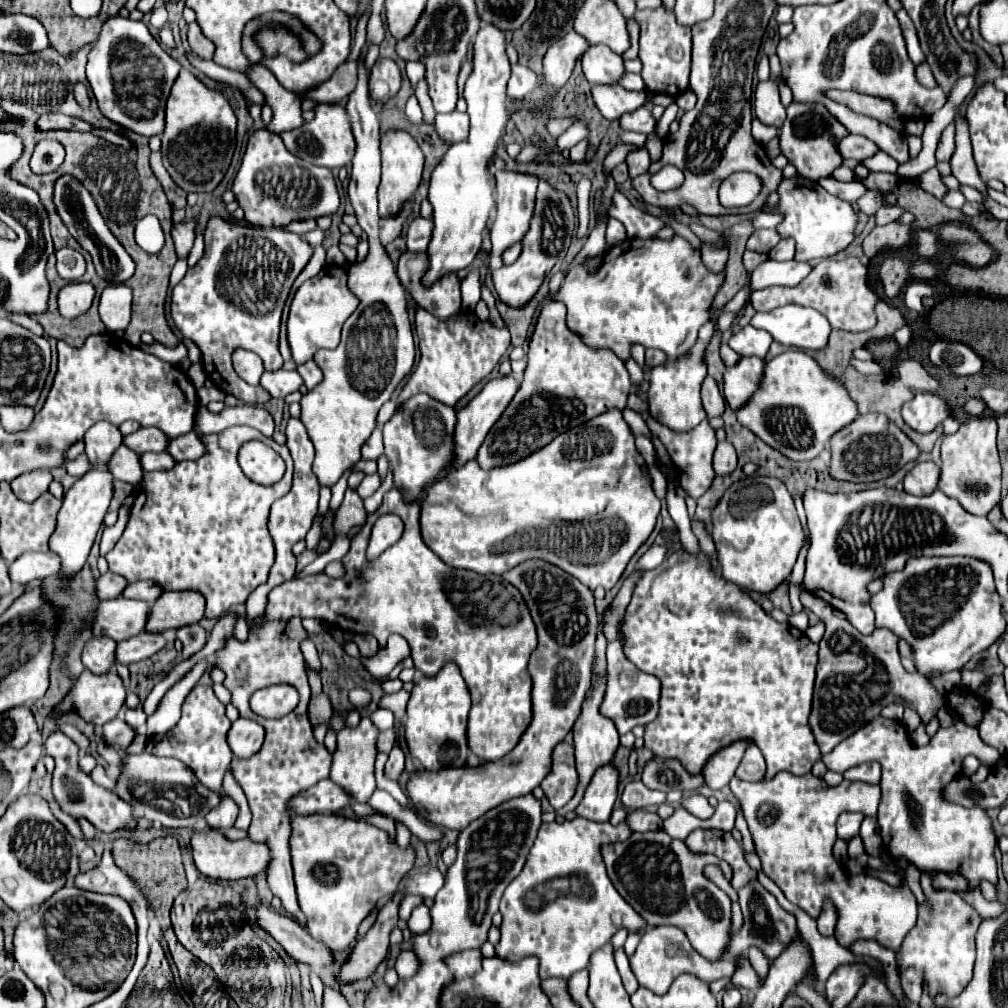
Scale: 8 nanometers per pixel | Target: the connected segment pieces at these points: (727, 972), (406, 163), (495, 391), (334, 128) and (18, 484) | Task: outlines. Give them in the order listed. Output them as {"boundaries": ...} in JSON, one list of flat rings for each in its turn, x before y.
{"boundaries":[[[656,926,656,928,648,928,642,934,642,940,636,948,636,952,630,956,630,968,638,980,638,984,642,988,652,990,654,994,666,994,670,984,680,976,680,974,694,974,704,982,714,982,720,978,730,978,734,974,734,970,738,968,736,960,718,960,718,962,710,962,706,958,702,958,688,942,686,934,682,934,682,930,678,930,676,926]],[[390,130,382,134,382,182,378,186,378,204,380,204,380,216,388,218,398,214,402,202,410,200,420,184,422,166,424,166,424,154,416,140,404,132,404,130]],[[508,374,508,376,498,376,490,382,486,382,486,386,482,388,482,392,462,410,458,410,458,422,456,422,456,432,454,432,454,442,456,442,456,462,468,462,472,458,476,458,478,448,482,446,486,434,490,432,490,428,498,422,498,418,502,416,502,412,506,410,508,402,514,398,514,394,518,392,518,380]],[[318,104,316,106,316,118,296,130,290,130,286,134,280,134,280,138,284,140,286,148,314,164,314,166,326,166,330,170,338,170,338,168,344,168,352,162,352,156,354,156,354,136,352,136,352,130,350,130,350,120,348,120,348,114,344,108,336,106,336,104]],[[34,470,28,474,22,474,10,482,12,492,24,500,24,502,34,502,40,498,44,492,48,492,48,486,52,482,52,474,48,470]]]}

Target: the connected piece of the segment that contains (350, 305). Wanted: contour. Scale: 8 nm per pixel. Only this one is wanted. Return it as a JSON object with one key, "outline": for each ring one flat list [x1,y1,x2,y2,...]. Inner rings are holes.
{"outline":[[326,264,322,268,322,274,306,280,298,288,288,316,288,342,296,364,304,364,306,360,310,360,318,352,318,348,332,350,338,346,342,324,358,308,358,298,350,292,346,278,348,272,344,266]]}

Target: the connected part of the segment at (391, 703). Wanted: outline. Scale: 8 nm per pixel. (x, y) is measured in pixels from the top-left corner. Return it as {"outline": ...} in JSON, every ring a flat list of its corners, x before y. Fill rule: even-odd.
{"outline":[[400,690,400,692,396,692,396,694,384,696,384,698,378,702,380,708,390,708,390,710,394,712,394,716,396,716,396,724,394,724,396,730,400,728,400,720,402,720,402,716,404,716,404,712,406,712,408,698,410,698,410,694,408,694,406,690]]}

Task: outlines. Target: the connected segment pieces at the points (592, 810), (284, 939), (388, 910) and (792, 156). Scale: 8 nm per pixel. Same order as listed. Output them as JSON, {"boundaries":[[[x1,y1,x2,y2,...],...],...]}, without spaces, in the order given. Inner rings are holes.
{"boundaries":[[[612,764,600,766,584,792,584,800,576,808,578,816,594,822,608,822,618,796,618,778,620,774]],[[258,906,258,924,272,934,272,938,298,962,310,964,314,970,322,970,334,964,332,950,308,934,294,918,282,916,272,908]],[[396,892,390,898,390,902,386,902,380,908,374,926,368,930,364,940,354,946,348,964,338,974,340,984,350,984,350,982,368,978,374,972,374,968,386,958,388,946,390,946,388,934,392,932,392,928,396,928,396,922,398,922,396,914,398,914,398,906,400,906,402,898,404,898,404,894]],[[792,102,786,108,786,112,788,116,780,126,780,134,778,134,782,154,808,180,820,180,832,176,832,172,842,166,844,158,838,154,838,142,848,136,848,130,826,110,826,106,818,102,808,102,808,104]]]}

